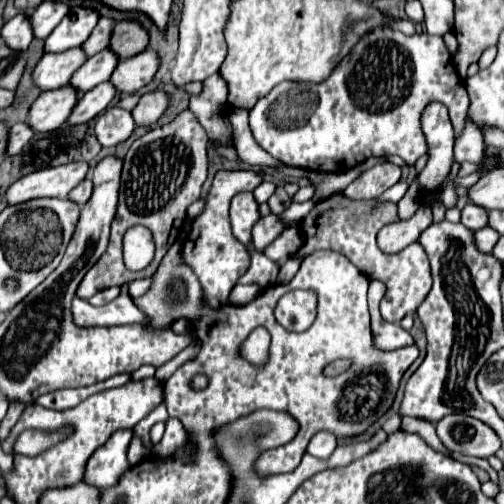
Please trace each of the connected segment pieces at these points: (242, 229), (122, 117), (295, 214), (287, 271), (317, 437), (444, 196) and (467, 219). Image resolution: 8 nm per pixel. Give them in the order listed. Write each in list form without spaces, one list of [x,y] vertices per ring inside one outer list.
[[[252,192],[236,194],[230,208],[230,220],[232,220],[232,232],[242,244],[248,244],[252,240],[250,230],[258,218],[260,218],[258,202],[254,200]]]
[[[112,106],[112,108],[106,108],[104,114],[98,118],[94,130],[96,130],[98,142],[104,148],[112,148],[130,138],[134,130],[134,120],[128,110]]]
[[[302,202],[302,204],[290,204],[282,216],[284,216],[284,224],[298,224],[310,210],[314,208],[314,202]]]
[[[288,258],[282,266],[280,266],[280,272],[278,272],[278,282],[280,284],[288,284],[294,276],[296,276],[296,270],[300,268],[300,260],[296,258]]]
[[[318,432],[314,434],[314,438],[310,440],[308,444],[308,452],[312,452],[316,458],[326,458],[330,456],[330,450],[328,448],[334,448],[338,442],[336,442],[336,436],[332,432]]]
[[[452,179],[445,189],[442,189],[440,192],[440,201],[447,209],[456,206],[457,194],[455,191],[454,179]]]
[[[466,204],[462,208],[462,216],[460,216],[460,222],[470,228],[470,230],[478,230],[478,228],[484,228],[488,224],[488,214],[484,208],[480,206],[472,206],[472,204]]]

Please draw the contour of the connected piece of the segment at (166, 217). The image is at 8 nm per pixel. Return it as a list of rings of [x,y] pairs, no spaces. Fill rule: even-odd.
[[[190,110],[178,114],[174,122],[154,128],[142,138],[134,140],[134,144],[130,146],[124,158],[118,214],[116,214],[116,222],[112,222],[112,236],[108,250],[80,282],[76,290],[78,298],[88,300],[90,296],[94,296],[104,288],[122,286],[124,282],[136,278],[148,278],[156,272],[162,256],[170,248],[170,234],[174,232],[174,220],[184,218],[188,206],[202,196],[202,184],[208,178],[208,142],[210,140],[206,130],[200,126],[200,122]],[[134,224],[148,226],[156,238],[156,258],[152,260],[152,266],[148,266],[148,270],[140,270],[140,272],[130,272],[124,266],[122,250],[120,250],[124,230],[128,230]]]

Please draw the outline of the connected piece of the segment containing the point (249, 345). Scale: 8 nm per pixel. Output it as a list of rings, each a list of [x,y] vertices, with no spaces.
[[[256,328],[244,342],[242,354],[252,364],[264,364],[268,358],[268,346],[270,346],[270,334],[264,328]]]

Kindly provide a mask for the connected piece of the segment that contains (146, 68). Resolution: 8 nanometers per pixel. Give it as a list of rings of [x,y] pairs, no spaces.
[[[146,48],[144,52],[136,54],[132,58],[120,60],[110,82],[114,84],[114,88],[118,92],[134,94],[152,80],[152,76],[158,70],[158,62],[160,62],[158,54],[150,48]]]

